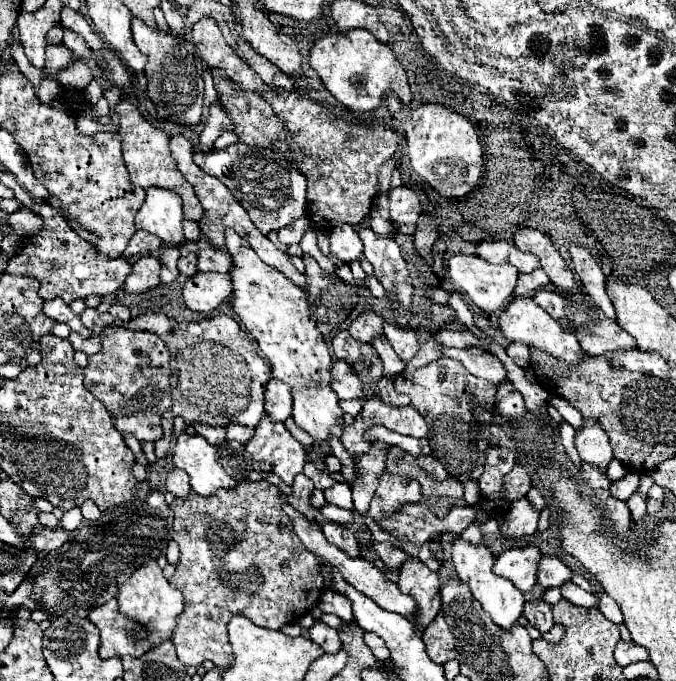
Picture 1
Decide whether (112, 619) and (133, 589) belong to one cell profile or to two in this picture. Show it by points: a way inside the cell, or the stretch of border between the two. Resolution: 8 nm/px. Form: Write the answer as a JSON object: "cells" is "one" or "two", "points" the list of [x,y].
{"cells":"two","points":[[117,598],[119,611],[123,615],[148,627],[148,638],[153,647]]}

